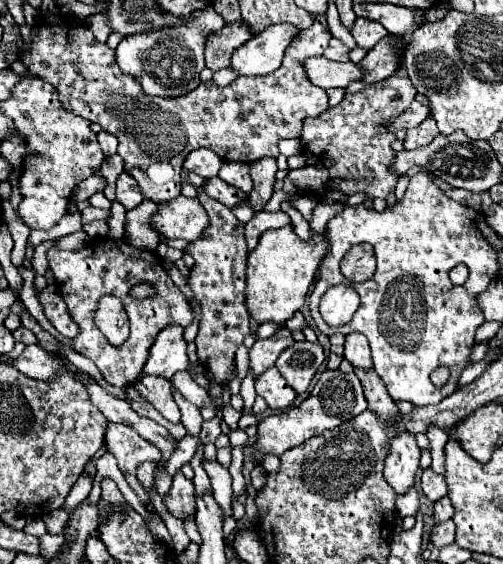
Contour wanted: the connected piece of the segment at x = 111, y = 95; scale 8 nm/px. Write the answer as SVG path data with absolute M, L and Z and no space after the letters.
M61 17L59 25L53 27L53 45L47 43L49 35L47 39L35 35L31 51L23 51L21 61L29 67L29 73L57 87L61 103L69 111L77 111L81 117L99 123L119 139L117 153L125 161L125 173L139 183L143 197L163 205L181 195L181 167L193 149L209 148L221 159L227 157L243 163L253 163L265 155L277 157L279 139L297 137L301 119L325 111L329 107L327 91L309 81L305 59L323 55L329 39L331 31L315 19L309 29L301 29L293 37L277 71L261 77L237 77L227 87L205 81L189 95L175 99L145 95L137 87L137 81L117 67L113 49L107 43L97 43L89 27L79 25L71 17Z

